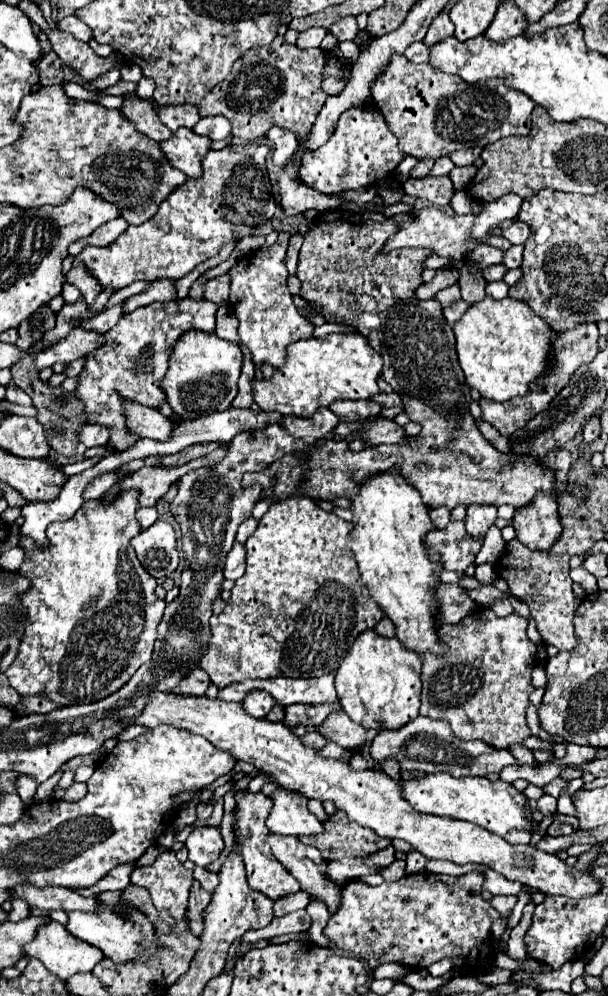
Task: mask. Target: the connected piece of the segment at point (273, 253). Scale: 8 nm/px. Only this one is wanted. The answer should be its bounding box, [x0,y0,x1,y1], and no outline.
[230,232,314,366]

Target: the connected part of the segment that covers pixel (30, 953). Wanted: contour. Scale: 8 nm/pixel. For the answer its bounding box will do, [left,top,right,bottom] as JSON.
[24,920,104,980]

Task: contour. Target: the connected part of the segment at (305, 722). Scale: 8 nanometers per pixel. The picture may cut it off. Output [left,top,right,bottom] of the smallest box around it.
[284,700,340,728]

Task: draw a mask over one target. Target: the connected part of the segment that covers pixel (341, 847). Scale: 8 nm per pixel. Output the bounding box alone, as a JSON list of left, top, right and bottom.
[300,810,392,860]

